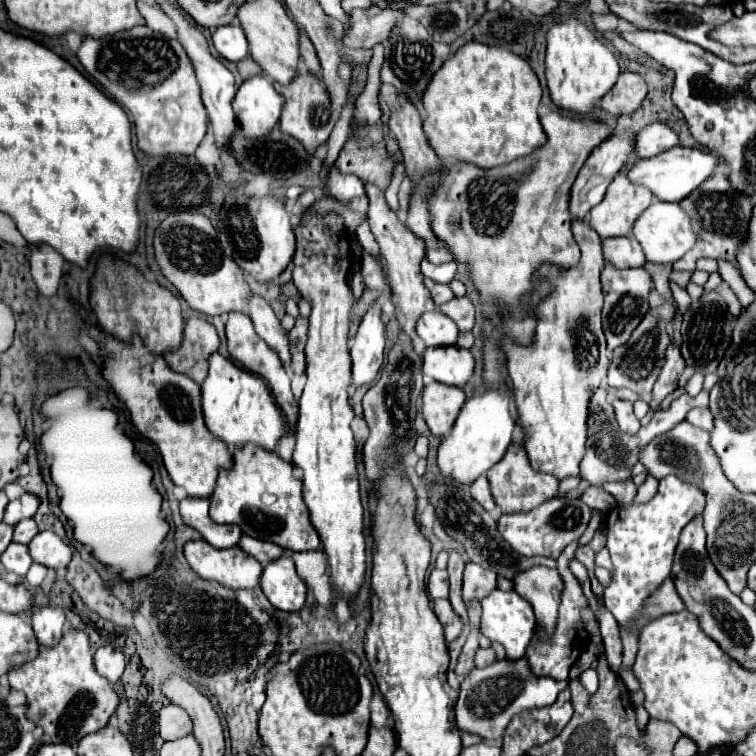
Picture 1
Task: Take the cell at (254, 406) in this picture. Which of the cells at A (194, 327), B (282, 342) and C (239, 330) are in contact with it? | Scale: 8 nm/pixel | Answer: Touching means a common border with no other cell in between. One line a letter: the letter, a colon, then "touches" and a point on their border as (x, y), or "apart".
A: touches (207, 367)
B: apart
C: touches (269, 391)

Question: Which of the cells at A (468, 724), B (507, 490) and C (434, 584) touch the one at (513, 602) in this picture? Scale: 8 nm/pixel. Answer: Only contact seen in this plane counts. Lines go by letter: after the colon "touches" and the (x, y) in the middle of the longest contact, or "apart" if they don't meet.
A: touches (515, 660)
B: apart
C: apart

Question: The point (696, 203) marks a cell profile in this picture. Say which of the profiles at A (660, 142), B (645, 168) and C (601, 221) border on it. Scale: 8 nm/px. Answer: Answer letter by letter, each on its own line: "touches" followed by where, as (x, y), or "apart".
A: apart
B: touches (695, 188)
C: apart

